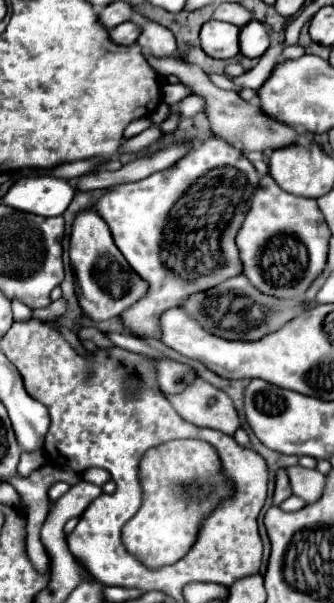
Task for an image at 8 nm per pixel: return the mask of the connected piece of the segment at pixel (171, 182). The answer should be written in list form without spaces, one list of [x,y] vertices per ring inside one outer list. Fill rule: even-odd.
[[[210,136],[198,148],[180,158],[174,166],[138,182],[120,184],[98,200],[94,208],[102,218],[106,218],[116,246],[132,270],[136,270],[136,274],[148,282],[148,292],[140,298],[140,302],[132,304],[124,310],[124,314],[120,314],[120,322],[132,334],[140,338],[160,340],[160,316],[166,310],[178,308],[190,294],[210,290],[220,282],[242,274],[234,238],[246,218],[246,208],[250,208],[258,182],[260,176],[250,160],[242,154],[242,150],[228,146],[228,142],[218,136]],[[212,240],[216,240],[216,248],[212,248]]]

